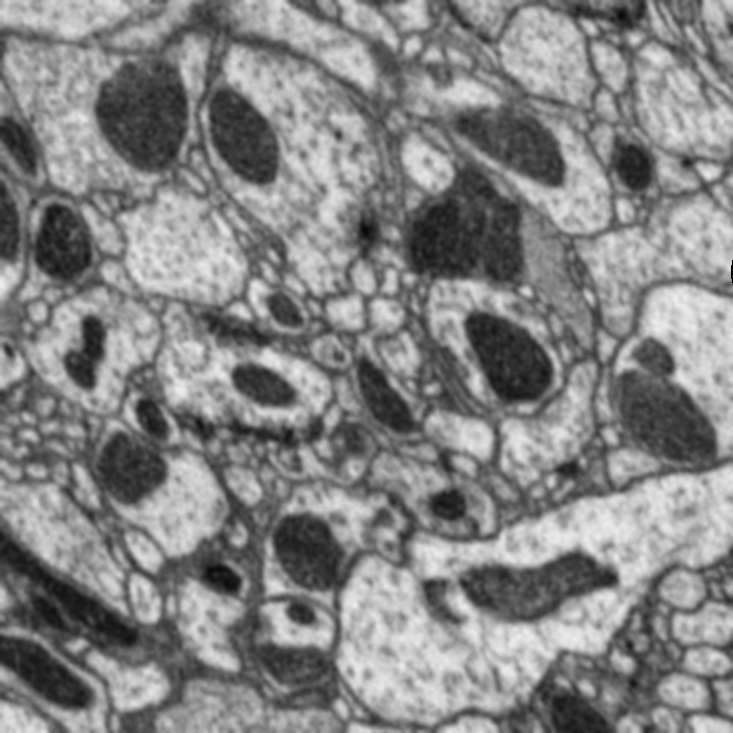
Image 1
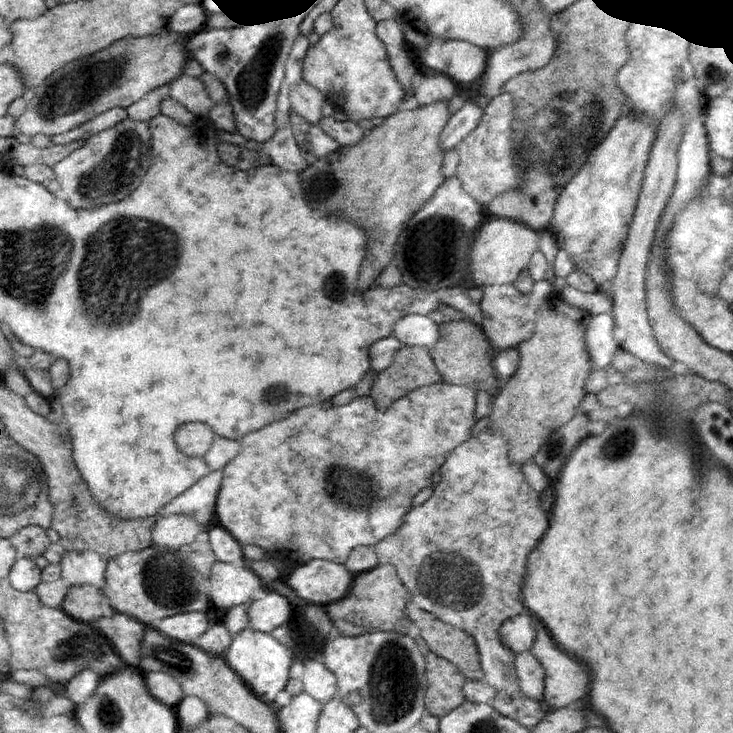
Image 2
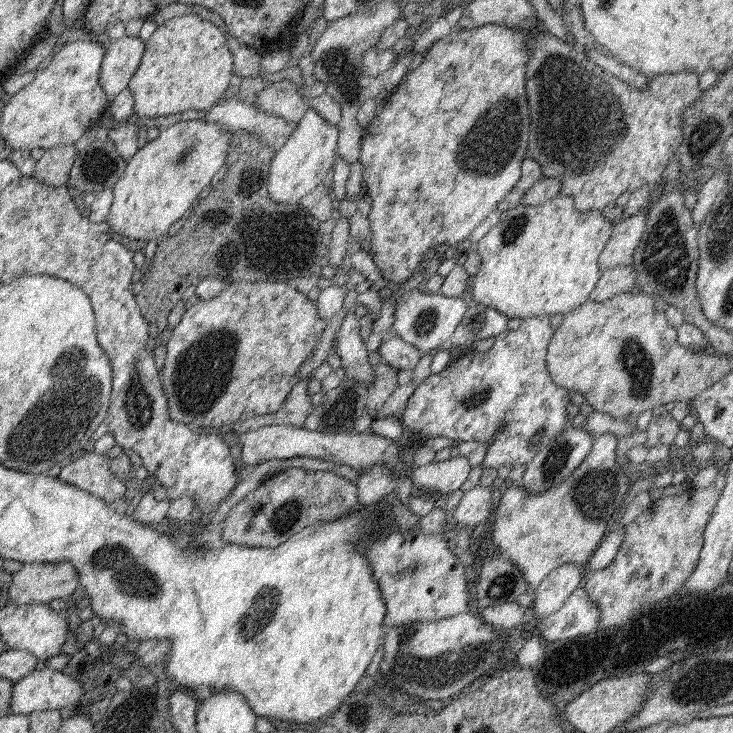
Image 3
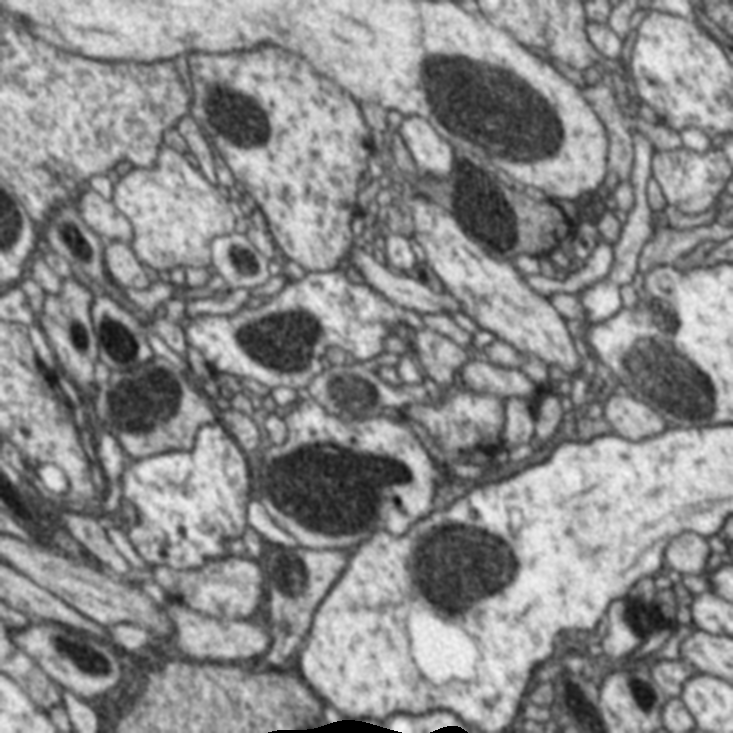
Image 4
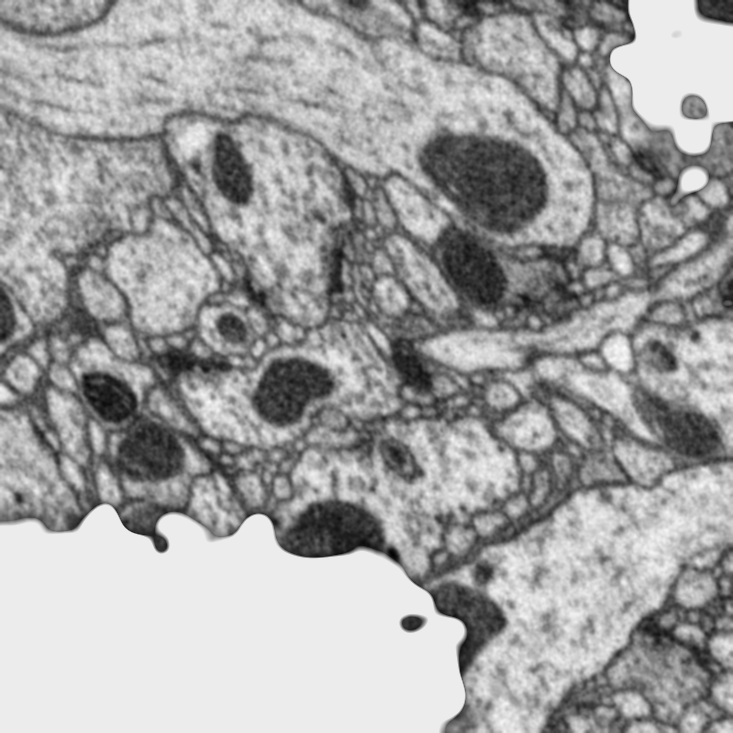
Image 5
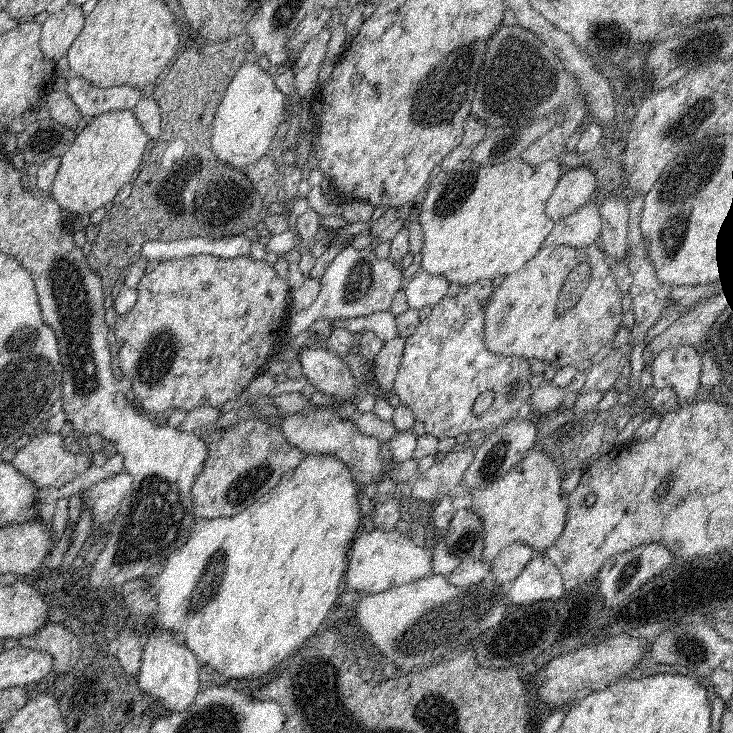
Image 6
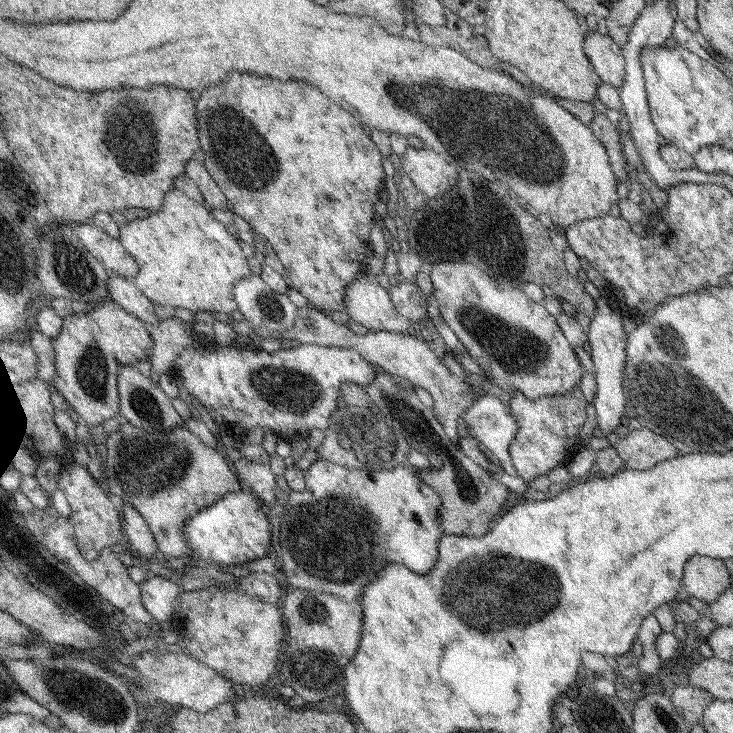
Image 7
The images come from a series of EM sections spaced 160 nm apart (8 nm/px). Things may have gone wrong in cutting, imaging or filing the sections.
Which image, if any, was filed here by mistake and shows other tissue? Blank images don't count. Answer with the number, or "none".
2

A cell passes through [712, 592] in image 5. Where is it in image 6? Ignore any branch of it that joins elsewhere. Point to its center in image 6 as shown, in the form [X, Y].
[18, 549]

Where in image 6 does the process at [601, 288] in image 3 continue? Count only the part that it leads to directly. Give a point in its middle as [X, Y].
[582, 228]

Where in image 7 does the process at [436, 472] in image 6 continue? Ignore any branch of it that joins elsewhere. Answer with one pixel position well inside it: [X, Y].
[258, 478]

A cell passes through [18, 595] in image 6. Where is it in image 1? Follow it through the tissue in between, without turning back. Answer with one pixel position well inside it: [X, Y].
[716, 624]

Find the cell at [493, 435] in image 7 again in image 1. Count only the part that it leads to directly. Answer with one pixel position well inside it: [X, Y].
[475, 435]

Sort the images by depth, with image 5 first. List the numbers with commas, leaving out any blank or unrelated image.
5, 4, 7, 1, 3, 6

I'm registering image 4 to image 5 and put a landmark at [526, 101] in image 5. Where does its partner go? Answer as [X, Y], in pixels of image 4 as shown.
[542, 46]

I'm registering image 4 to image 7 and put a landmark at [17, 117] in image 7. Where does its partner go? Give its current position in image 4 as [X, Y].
[13, 70]

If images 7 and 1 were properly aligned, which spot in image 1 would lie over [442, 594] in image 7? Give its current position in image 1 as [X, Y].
[425, 592]

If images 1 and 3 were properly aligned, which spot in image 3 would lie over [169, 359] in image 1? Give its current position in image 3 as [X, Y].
[554, 370]

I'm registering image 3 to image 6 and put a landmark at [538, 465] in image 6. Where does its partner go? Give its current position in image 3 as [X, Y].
[582, 508]

